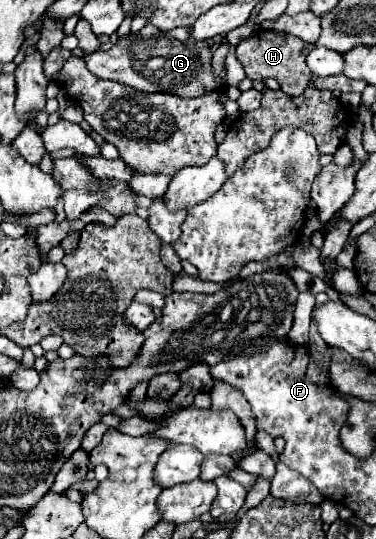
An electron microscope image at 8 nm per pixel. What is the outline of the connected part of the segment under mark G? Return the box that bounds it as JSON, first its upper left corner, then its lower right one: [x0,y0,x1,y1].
[84,24,220,96]

